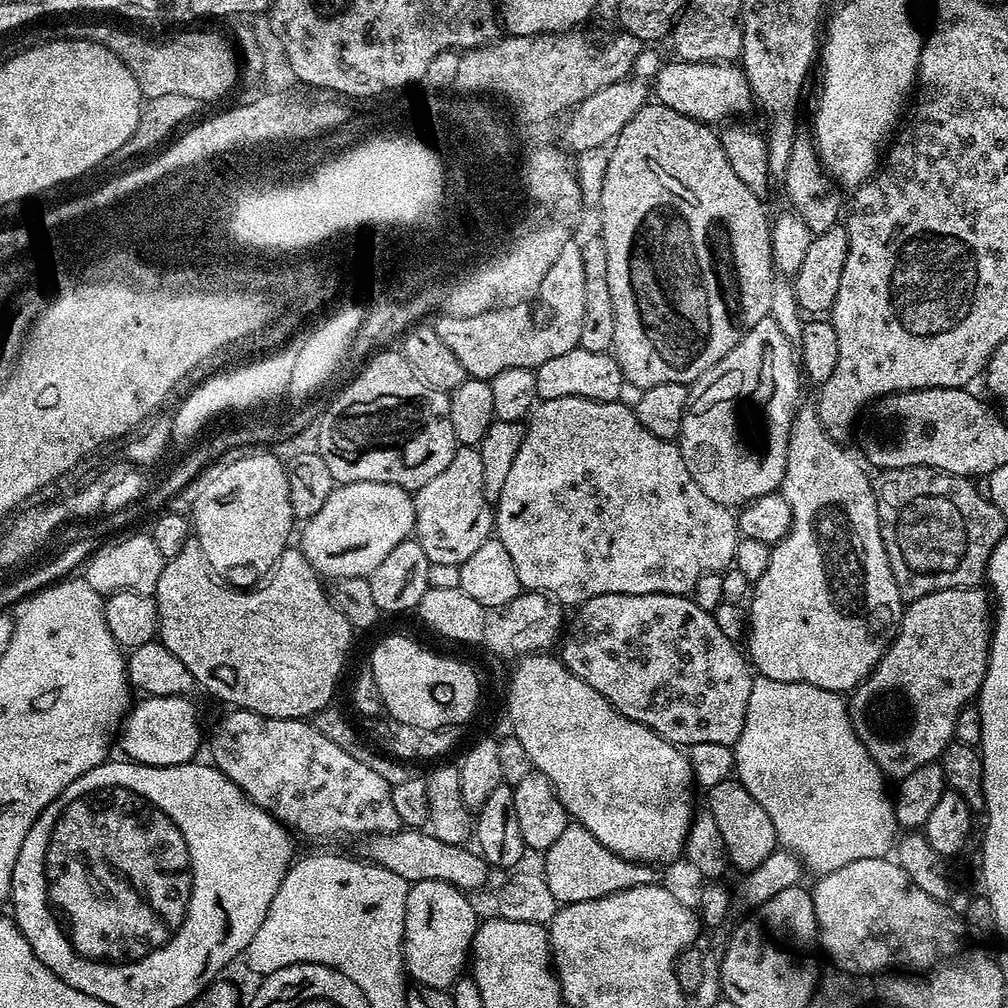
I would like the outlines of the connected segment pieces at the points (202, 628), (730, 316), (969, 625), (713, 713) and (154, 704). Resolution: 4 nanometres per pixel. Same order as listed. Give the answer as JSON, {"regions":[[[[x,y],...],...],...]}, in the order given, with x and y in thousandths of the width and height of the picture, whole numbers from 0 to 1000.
{"regions":[[[[188,534],[181,542],[181,546],[177,546],[177,550],[164,555],[161,573],[157,573],[157,581],[153,588],[159,614],[157,634],[165,641],[165,645],[169,645],[169,649],[173,649],[173,653],[181,656],[181,661],[185,661],[185,665],[188,665],[191,676],[197,682],[199,679],[208,689],[223,694],[231,703],[260,708],[264,712],[306,714],[330,697],[329,689],[332,688],[333,678],[336,677],[337,670],[341,667],[341,658],[345,655],[345,646],[349,643],[349,630],[351,630],[349,618],[342,613],[339,605],[335,605],[329,600],[328,590],[317,578],[319,578],[318,572],[308,562],[308,558],[302,553],[302,549],[298,547],[297,543],[287,542],[276,554],[274,563],[268,568],[268,574],[261,581],[254,581],[249,585],[235,585],[233,582],[223,581],[210,570],[206,561],[202,559],[200,542],[193,534]]],[[[654,101],[638,103],[617,125],[611,134],[605,150],[602,152],[603,164],[600,167],[600,177],[596,185],[595,230],[601,248],[601,272],[605,280],[605,292],[609,304],[609,339],[606,348],[611,354],[620,378],[627,381],[631,387],[645,383],[657,383],[657,379],[673,379],[686,382],[700,367],[704,367],[752,319],[763,316],[764,296],[768,292],[768,284],[772,271],[766,259],[766,224],[764,214],[758,211],[755,195],[744,192],[744,188],[728,173],[724,166],[724,157],[720,157],[720,149],[716,149],[714,136],[709,130],[705,131],[701,122],[685,117],[673,109],[663,107]]],[[[975,582],[937,583],[933,587],[924,587],[918,591],[911,592],[910,595],[904,596],[896,604],[893,613],[893,624],[890,625],[889,632],[886,635],[884,632],[883,638],[878,642],[877,651],[870,657],[867,666],[849,680],[841,694],[841,711],[845,717],[845,723],[851,728],[855,740],[859,740],[863,752],[877,765],[878,771],[881,772],[886,772],[885,770],[895,772],[899,768],[907,768],[907,764],[911,764],[911,760],[930,757],[940,738],[946,734],[946,716],[950,716],[952,705],[955,702],[961,701],[969,693],[972,682],[976,676],[976,670],[980,664],[980,640],[984,638],[986,607],[982,602],[981,588]]],[[[593,589],[574,600],[570,607],[571,612],[568,615],[566,612],[559,628],[554,651],[570,671],[577,673],[577,677],[589,681],[589,685],[593,685],[593,688],[597,688],[597,692],[604,694],[621,712],[649,724],[666,738],[682,740],[692,736],[712,736],[723,740],[730,739],[736,728],[736,720],[740,716],[740,696],[744,696],[748,667],[739,648],[735,644],[734,647],[730,644],[731,636],[720,633],[720,629],[712,625],[712,617],[707,608],[696,605],[696,601],[692,601],[682,590],[666,591],[665,589],[641,589],[640,591],[637,589]]],[[[148,690],[142,691],[141,696],[136,695],[128,705],[127,709],[123,712],[121,716],[121,721],[119,724],[119,729],[121,728],[121,742],[125,746],[123,747],[130,755],[139,758],[153,759],[159,761],[161,759],[181,759],[189,757],[195,750],[193,750],[197,740],[200,740],[200,734],[198,738],[198,718],[196,716],[196,706],[193,700],[190,698],[190,694],[184,690]]]]}

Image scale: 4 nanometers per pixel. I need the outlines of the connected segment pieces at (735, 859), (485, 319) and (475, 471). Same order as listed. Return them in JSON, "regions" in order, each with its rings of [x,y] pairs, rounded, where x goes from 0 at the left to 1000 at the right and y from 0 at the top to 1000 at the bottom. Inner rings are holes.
{"regions":[[[[727,772],[720,776],[712,776],[712,780],[701,783],[700,790],[702,790],[701,805],[706,807],[708,815],[712,815],[712,823],[720,834],[722,856],[727,862],[731,861],[731,866],[737,867],[748,863],[748,859],[752,859],[757,853],[764,851],[766,845],[771,844],[768,815],[764,815],[760,804],[752,800],[752,792],[748,792],[748,788],[744,788],[744,784],[740,784],[740,780],[736,780],[733,774]]],[[[564,240],[558,248],[556,262],[548,266],[548,274],[540,278],[540,294],[536,294],[536,302],[532,306],[508,306],[508,310],[488,310],[472,312],[470,314],[452,314],[445,312],[437,312],[431,318],[435,335],[446,343],[450,355],[458,359],[461,370],[470,377],[487,379],[491,373],[498,371],[498,367],[511,365],[533,366],[538,364],[546,355],[555,355],[565,347],[575,344],[577,331],[577,315],[581,308],[581,272],[575,251],[576,243]]],[[[453,443],[446,462],[427,474],[423,482],[413,485],[411,514],[413,523],[411,534],[419,542],[419,547],[428,560],[442,558],[446,562],[456,561],[478,542],[490,528],[490,504],[478,486],[478,450],[475,443]]]]}

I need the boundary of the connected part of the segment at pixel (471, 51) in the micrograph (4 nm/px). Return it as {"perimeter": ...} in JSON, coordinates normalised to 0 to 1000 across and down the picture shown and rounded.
{"perimeter":[[[559,30],[555,32],[538,32],[535,36],[509,36],[507,34],[501,35],[501,40],[497,38],[489,39],[483,44],[478,44],[474,48],[465,48],[457,51],[456,61],[454,62],[454,73],[451,80],[451,86],[457,87],[460,91],[488,91],[492,90],[494,94],[500,98],[503,105],[514,108],[518,106],[518,109],[525,110],[526,113],[533,113],[533,115],[544,114],[545,111],[552,111],[553,108],[558,112],[563,112],[564,109],[571,106],[572,103],[576,103],[581,97],[585,97],[585,93],[589,93],[593,89],[597,89],[597,85],[605,85],[609,81],[620,78],[624,74],[623,71],[631,63],[631,59],[635,56],[635,47],[637,47],[637,41],[635,37],[627,35],[622,30],[614,30],[606,36],[606,31],[603,30],[586,30],[587,32],[575,32],[579,30]]]}

